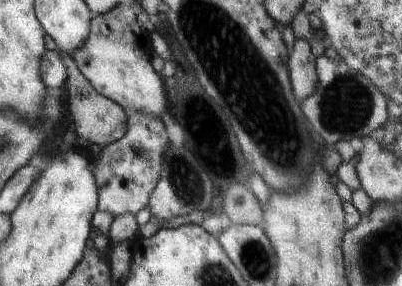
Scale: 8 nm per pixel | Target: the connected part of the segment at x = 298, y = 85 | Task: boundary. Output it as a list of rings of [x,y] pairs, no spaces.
[[[297,38],[290,56],[291,85],[300,103],[315,93],[317,86],[316,58],[307,40]]]

